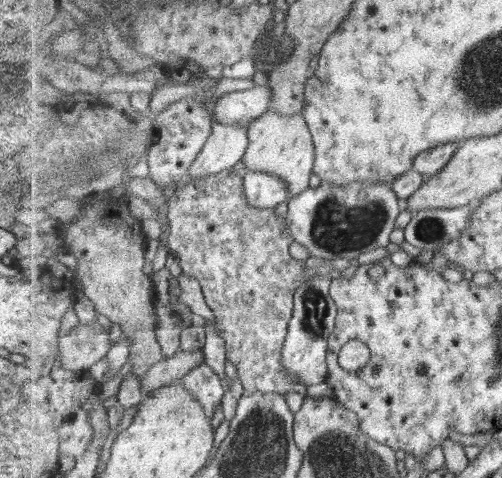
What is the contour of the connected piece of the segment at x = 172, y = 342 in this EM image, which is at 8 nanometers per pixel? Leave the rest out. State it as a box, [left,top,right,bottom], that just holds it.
[157,302,194,357]

